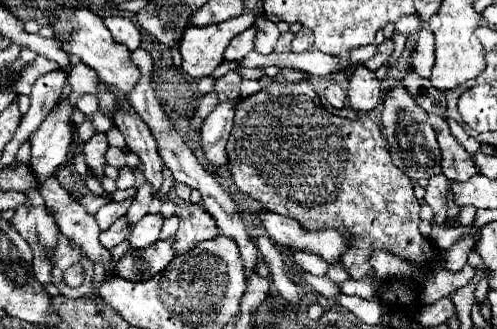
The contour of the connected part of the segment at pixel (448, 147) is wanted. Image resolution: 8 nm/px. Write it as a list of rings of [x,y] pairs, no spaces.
[[[430,114],[430,124],[436,130],[438,144],[442,150],[442,174],[454,182],[464,182],[470,176],[478,174],[478,166],[474,164],[472,154],[468,154],[450,134],[448,122],[442,116]]]

